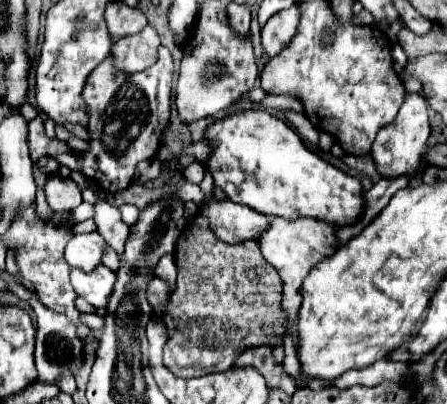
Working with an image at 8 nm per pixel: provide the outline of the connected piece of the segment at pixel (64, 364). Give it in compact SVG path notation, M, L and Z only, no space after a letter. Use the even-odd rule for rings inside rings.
M39 300L29 302L37 316L37 344L35 344L35 364L39 372L39 382L55 384L61 376L73 374L77 376L83 368L83 342L77 336L77 326L63 314L55 314L47 306L43 306ZM59 350L63 350L63 356L59 358Z

